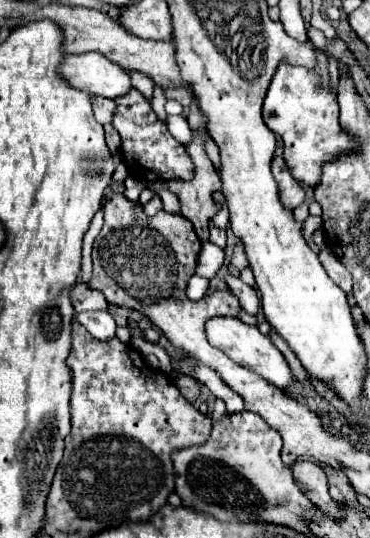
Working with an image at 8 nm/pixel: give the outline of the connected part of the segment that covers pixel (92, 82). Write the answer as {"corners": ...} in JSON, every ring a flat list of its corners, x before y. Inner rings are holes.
{"corners":[[101,53,65,55,59,75,75,89,109,99,125,95,131,89,129,75]]}

